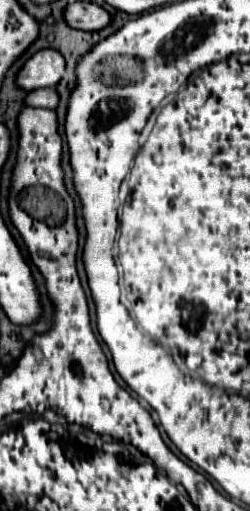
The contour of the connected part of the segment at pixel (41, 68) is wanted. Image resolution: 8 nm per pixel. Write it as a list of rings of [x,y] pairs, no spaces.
[[[39,50],[27,60],[17,76],[17,84],[25,90],[57,86],[65,74],[65,58],[57,50]]]

